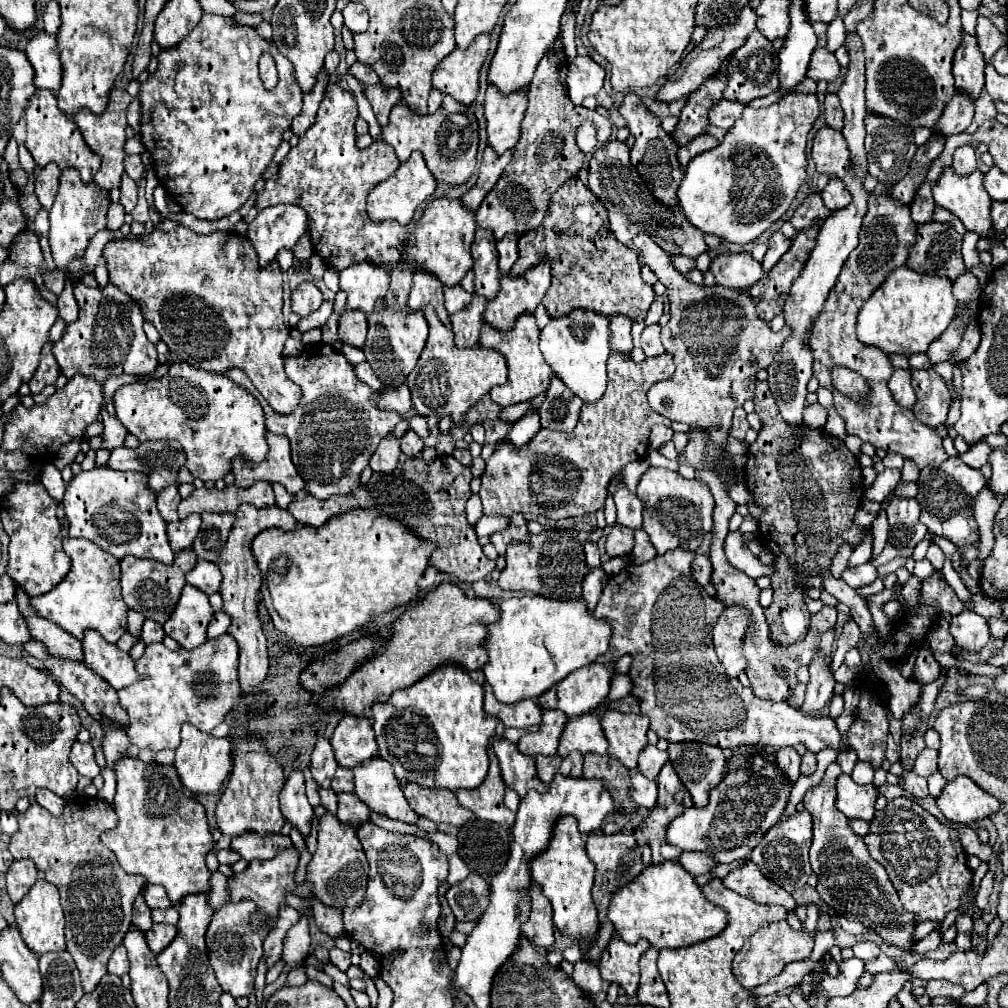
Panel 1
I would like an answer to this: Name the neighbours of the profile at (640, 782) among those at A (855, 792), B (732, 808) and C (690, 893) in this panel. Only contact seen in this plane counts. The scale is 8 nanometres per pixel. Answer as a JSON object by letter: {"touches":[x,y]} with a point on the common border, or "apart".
{"A":"apart","B":"apart","C":"apart"}

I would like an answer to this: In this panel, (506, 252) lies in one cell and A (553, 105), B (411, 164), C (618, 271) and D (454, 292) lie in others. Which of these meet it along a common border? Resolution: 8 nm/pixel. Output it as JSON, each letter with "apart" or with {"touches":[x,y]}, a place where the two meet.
{"A":{"touches":[508,233]},"B":"apart","C":{"touches":[518,253]},"D":"apart"}

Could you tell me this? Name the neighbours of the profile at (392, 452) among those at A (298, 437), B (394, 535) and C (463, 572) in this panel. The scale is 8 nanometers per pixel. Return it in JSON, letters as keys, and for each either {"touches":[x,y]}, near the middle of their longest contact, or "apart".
{"A":{"touches":[377,446]},"B":"apart","C":{"touches":[386,472]}}

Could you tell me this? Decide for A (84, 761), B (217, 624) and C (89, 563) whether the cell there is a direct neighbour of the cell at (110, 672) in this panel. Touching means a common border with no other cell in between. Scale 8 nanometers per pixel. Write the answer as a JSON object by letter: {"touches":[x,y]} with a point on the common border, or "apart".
{"A":"apart","B":"apart","C":{"touches":[99,633]}}

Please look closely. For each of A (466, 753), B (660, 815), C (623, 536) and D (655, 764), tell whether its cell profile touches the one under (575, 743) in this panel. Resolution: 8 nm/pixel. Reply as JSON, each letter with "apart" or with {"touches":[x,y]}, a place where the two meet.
{"A":"apart","B":"apart","C":"apart","D":"apart"}

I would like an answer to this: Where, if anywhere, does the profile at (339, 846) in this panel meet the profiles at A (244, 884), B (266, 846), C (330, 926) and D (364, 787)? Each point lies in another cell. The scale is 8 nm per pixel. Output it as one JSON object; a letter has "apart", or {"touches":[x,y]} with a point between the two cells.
{"A":{"touches":[312,885]},"B":"apart","C":{"touches":[326,903]},"D":"apart"}

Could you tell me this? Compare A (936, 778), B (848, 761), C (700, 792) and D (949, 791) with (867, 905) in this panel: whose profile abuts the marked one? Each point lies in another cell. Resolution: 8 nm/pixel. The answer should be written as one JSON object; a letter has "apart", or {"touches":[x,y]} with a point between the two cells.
{"A":"apart","B":{"touches":[839,766]},"C":"apart","D":"apart"}

